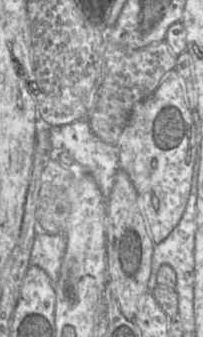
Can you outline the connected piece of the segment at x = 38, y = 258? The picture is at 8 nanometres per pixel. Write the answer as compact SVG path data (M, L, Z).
M38 232L31 250L30 264L43 269L55 285L59 279L65 250L65 234Z

